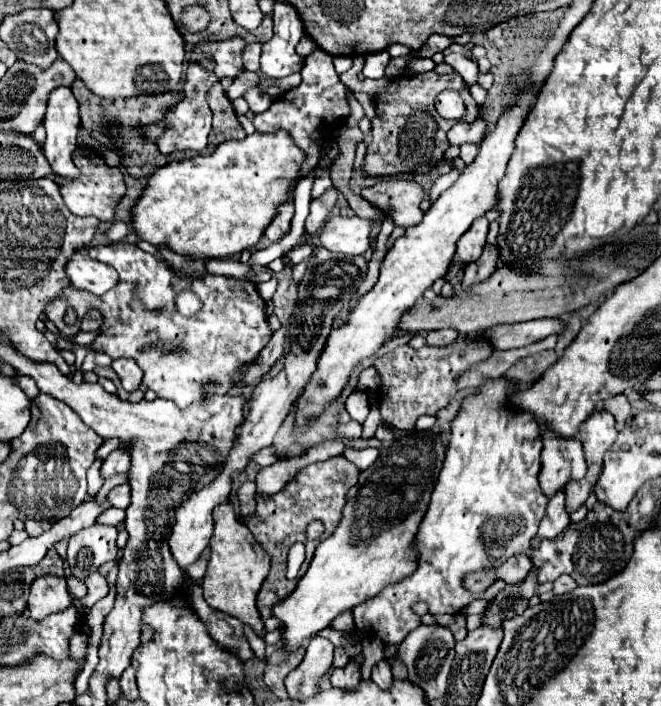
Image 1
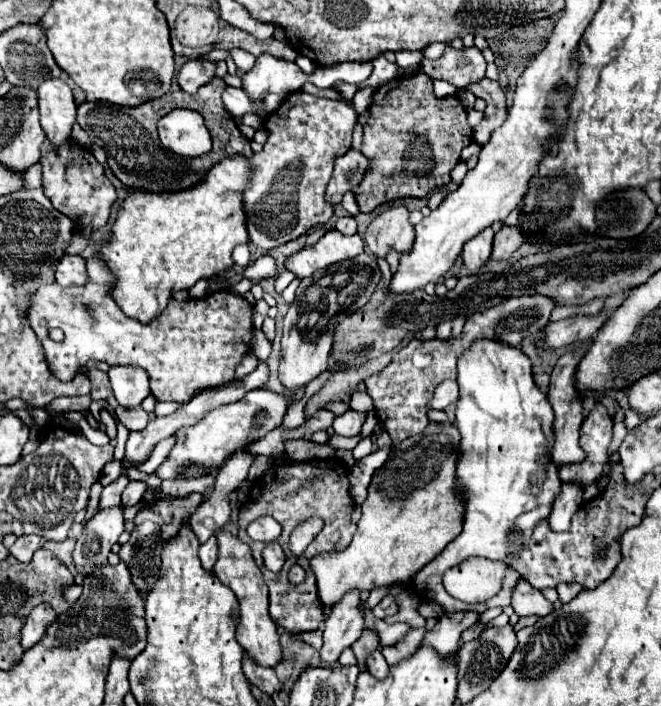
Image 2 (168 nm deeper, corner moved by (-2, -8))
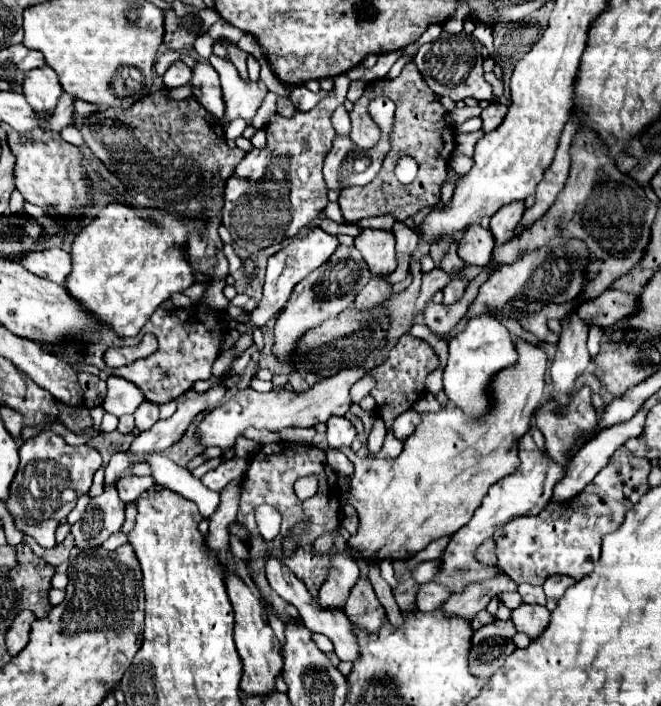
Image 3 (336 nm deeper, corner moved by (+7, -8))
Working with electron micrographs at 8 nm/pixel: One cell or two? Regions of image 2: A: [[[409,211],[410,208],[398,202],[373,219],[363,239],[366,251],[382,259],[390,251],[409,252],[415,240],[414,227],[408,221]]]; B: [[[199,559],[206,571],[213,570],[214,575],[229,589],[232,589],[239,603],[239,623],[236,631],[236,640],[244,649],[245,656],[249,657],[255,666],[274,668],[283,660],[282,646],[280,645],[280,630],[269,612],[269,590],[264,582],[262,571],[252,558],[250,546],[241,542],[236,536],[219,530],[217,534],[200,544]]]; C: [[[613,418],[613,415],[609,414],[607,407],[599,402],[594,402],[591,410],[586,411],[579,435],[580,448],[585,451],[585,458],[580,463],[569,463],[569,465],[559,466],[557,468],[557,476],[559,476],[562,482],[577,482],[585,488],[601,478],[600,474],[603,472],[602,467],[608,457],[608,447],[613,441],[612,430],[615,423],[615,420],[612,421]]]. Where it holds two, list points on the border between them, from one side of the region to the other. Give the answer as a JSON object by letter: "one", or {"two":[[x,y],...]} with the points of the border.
{"A":"one","B":{"two":[[215,535],[217,554],[213,569]]},"C":"one"}

